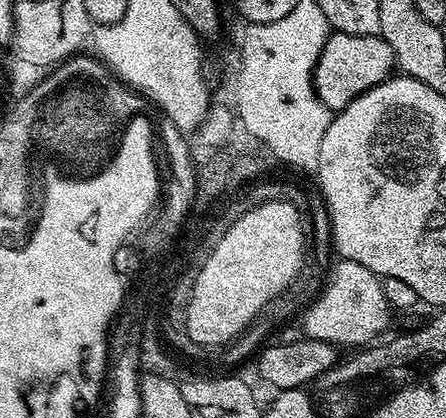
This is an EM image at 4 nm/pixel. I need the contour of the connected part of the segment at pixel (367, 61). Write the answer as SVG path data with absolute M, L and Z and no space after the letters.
M338 31L330 34L323 53L319 53L317 68L313 71L313 87L317 90L317 99L336 113L355 97L390 78L394 71L393 50L380 35L348 35Z

